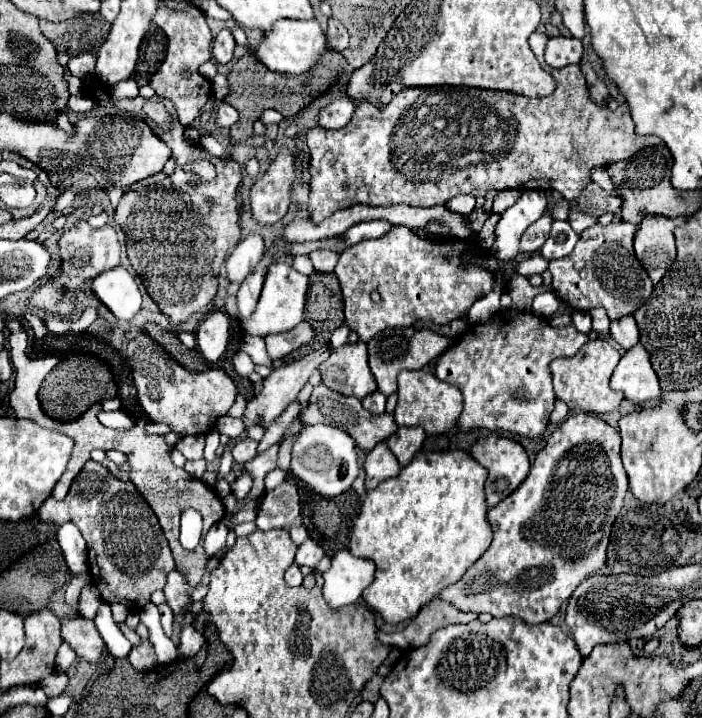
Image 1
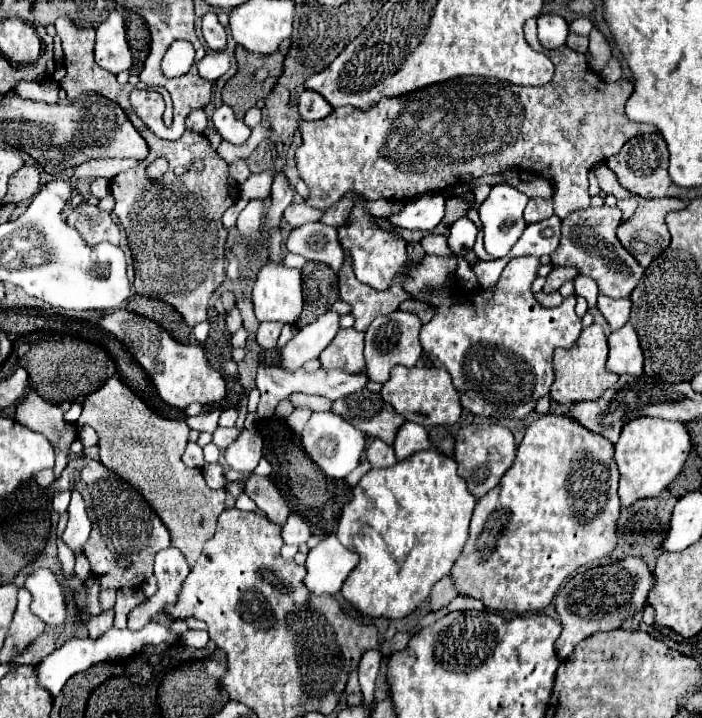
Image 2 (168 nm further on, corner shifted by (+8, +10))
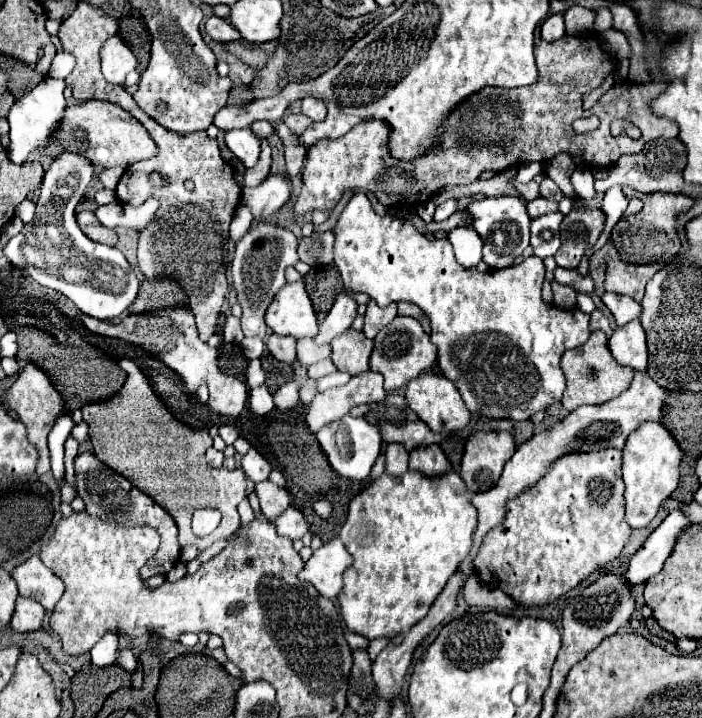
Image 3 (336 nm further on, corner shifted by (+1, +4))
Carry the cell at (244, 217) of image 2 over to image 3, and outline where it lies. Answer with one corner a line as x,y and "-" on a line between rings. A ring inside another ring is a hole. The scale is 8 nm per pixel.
272,174
258,188
244,188
242,198
252,208
256,220
270,218
290,198
290,182
286,174

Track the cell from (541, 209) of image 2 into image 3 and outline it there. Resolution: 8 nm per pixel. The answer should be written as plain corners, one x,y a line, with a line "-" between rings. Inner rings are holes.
534,198
534,200
530,200
530,202
526,204
526,210
528,210
530,218
538,218
538,216
556,212
556,210
558,210
558,202
546,200
546,198

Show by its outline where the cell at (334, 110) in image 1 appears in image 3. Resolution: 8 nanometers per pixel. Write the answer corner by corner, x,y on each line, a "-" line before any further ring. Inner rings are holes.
304,98
302,100
302,114
308,116
312,122
322,122
326,118
326,104
318,98

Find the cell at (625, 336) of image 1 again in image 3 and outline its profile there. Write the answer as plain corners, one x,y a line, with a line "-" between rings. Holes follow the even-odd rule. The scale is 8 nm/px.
606,292
606,294
602,294
602,302
604,302
604,304
608,306
608,310
614,314
618,326
624,326
624,324
628,324
630,320
634,320
634,318
640,316
640,304
634,302
630,296

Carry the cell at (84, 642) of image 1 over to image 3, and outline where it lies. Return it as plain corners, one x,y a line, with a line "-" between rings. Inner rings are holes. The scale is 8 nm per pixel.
32,556
16,566
12,570
12,578
16,580
22,596
38,600
48,612
52,612
64,592
64,582
48,566
44,566
38,556

